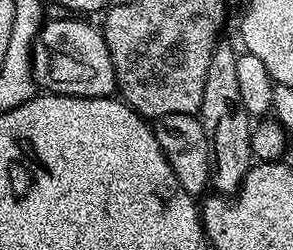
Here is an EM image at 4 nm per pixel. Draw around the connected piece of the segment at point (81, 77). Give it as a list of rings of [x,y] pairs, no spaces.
[[[59,16],[44,21],[31,47],[31,76],[36,87],[52,94],[72,94],[75,98],[110,98],[116,93],[115,69],[109,56],[109,48],[103,39],[102,29],[98,25],[90,26],[90,21],[75,16]]]

